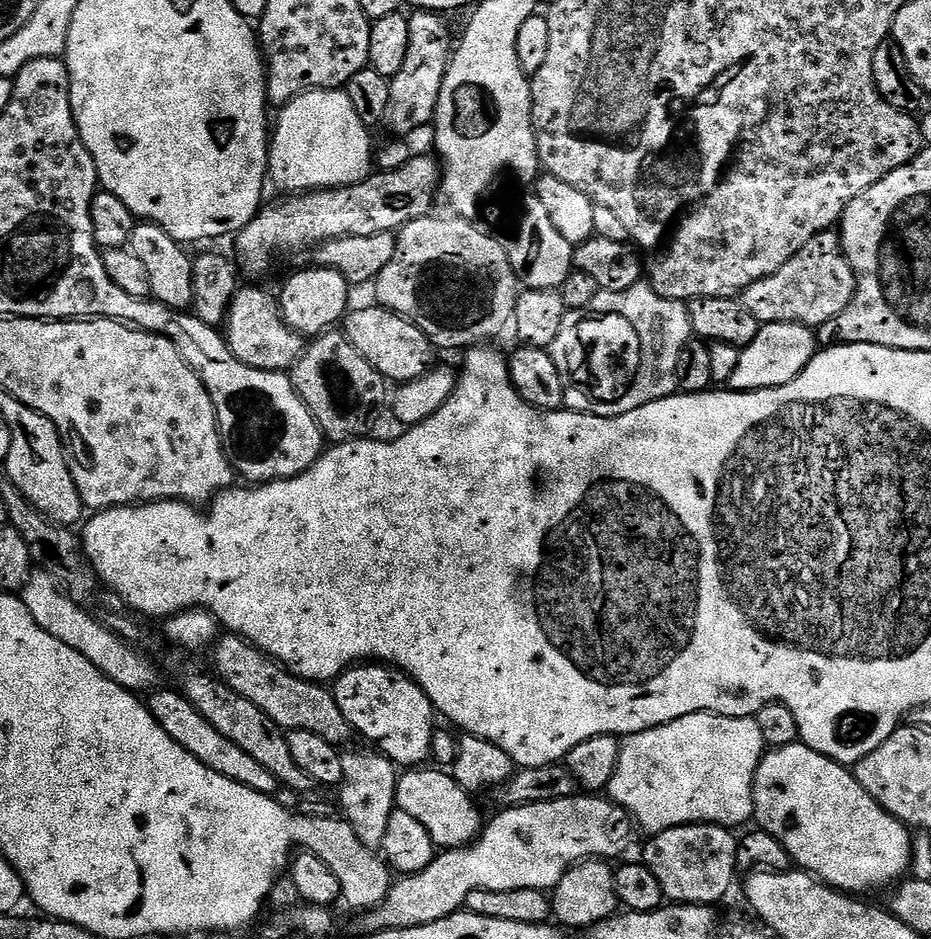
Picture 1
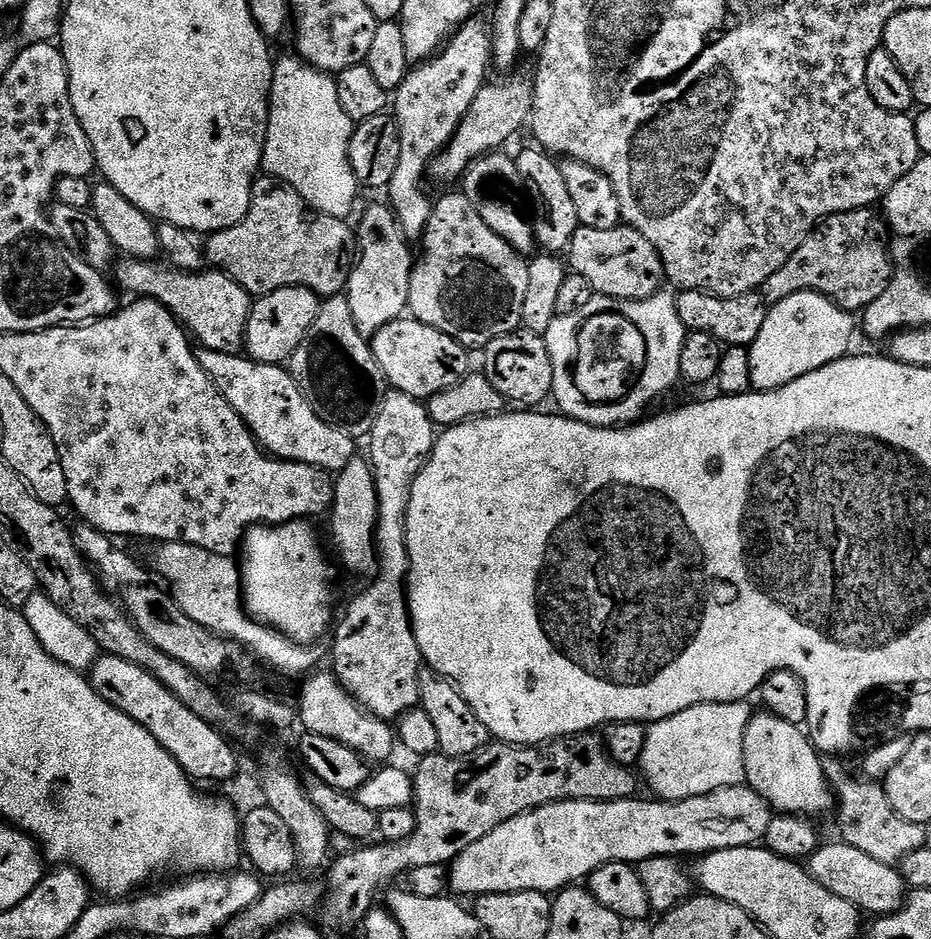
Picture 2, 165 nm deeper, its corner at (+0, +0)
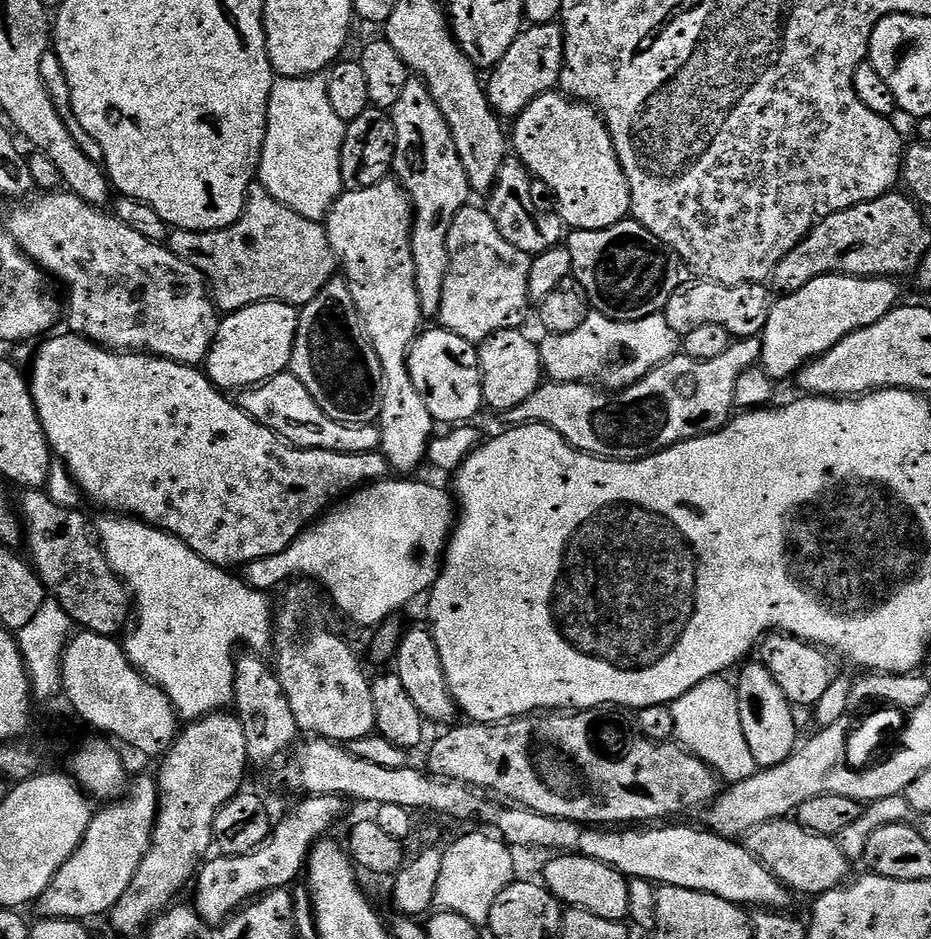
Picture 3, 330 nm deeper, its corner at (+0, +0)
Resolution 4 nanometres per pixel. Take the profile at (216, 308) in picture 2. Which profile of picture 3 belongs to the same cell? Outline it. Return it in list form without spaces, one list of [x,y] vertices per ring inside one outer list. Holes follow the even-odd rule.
[[[57,190],[55,192],[45,192],[43,194],[33,195],[31,198],[25,199],[23,202],[15,205],[16,209],[8,216],[6,227],[8,233],[16,239],[16,245],[25,252],[35,264],[40,265],[49,277],[58,279],[64,283],[64,288],[68,291],[68,300],[66,296],[66,324],[68,324],[73,333],[78,336],[84,336],[88,340],[93,340],[99,344],[101,348],[111,348],[113,350],[131,350],[133,352],[143,352],[154,356],[161,356],[167,360],[173,360],[179,364],[191,364],[200,366],[207,361],[208,351],[214,338],[216,337],[216,329],[218,327],[218,309],[212,302],[210,289],[205,278],[200,273],[200,269],[190,266],[190,262],[186,262],[182,258],[178,258],[164,244],[155,244],[150,242],[150,238],[142,238],[142,234],[138,234],[135,230],[130,230],[130,226],[123,224],[120,219],[111,211],[101,210],[94,207],[93,204],[82,202],[82,198],[78,198],[73,192],[67,190]]]

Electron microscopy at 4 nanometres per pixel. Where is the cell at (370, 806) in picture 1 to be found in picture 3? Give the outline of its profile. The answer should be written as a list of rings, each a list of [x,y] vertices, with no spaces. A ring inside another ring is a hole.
[[[308,582],[289,583],[283,592],[284,597],[280,600],[280,608],[278,604],[274,612],[272,634],[274,652],[276,648],[274,671],[282,682],[282,690],[286,694],[286,702],[290,702],[290,710],[294,710],[297,729],[301,733],[311,734],[316,738],[337,742],[347,742],[373,735],[376,732],[376,719],[369,673],[366,674],[360,669],[360,660],[352,653],[351,646],[328,625],[328,616],[320,605],[321,593]]]

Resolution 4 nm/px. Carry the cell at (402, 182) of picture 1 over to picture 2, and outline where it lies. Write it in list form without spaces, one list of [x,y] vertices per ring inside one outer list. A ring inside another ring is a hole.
[[[516,76],[513,80],[494,80],[485,83],[484,88],[478,90],[478,98],[474,98],[470,110],[466,110],[448,147],[432,160],[431,179],[436,179],[440,184],[448,184],[444,186],[455,185],[452,184],[455,180],[456,183],[463,181],[464,172],[475,160],[489,155],[493,150],[503,149],[503,144],[523,124],[525,127],[529,123],[532,115],[532,80],[524,76]]]

